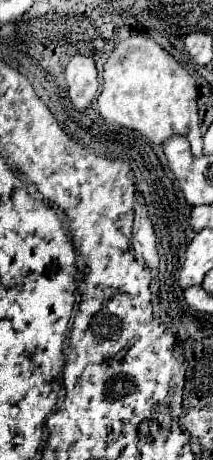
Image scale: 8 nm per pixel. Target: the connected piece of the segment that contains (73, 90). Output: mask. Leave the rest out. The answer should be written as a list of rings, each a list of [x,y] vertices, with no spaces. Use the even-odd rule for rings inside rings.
[[[76,54],[66,64],[68,94],[76,110],[88,108],[98,90],[98,70],[90,56]]]

